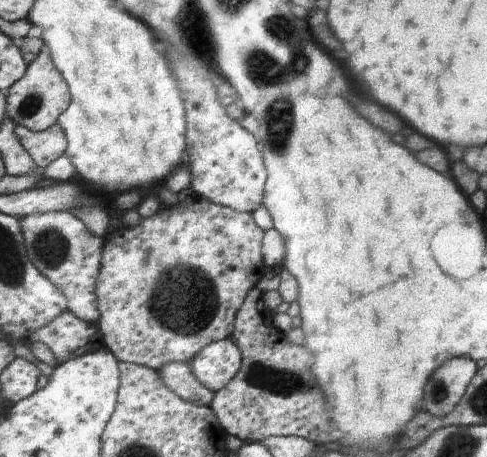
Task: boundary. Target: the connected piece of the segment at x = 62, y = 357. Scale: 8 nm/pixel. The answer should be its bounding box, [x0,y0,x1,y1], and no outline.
[28,310,102,365]

